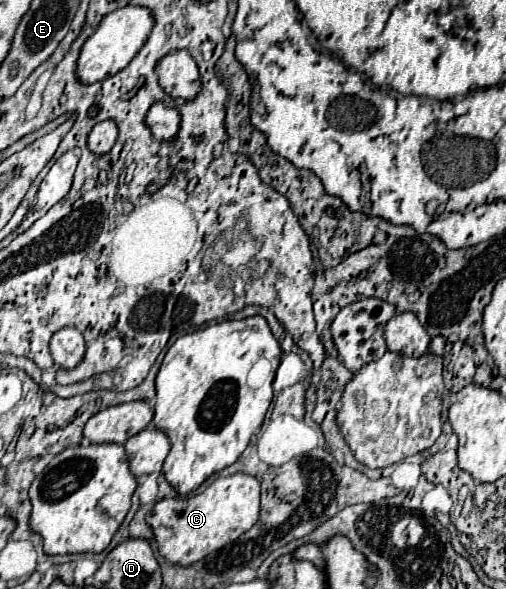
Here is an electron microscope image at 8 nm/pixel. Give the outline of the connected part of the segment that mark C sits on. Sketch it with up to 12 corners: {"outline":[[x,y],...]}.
{"outline":[[235,473],[147,513],[159,555],[189,567],[257,523]]}

